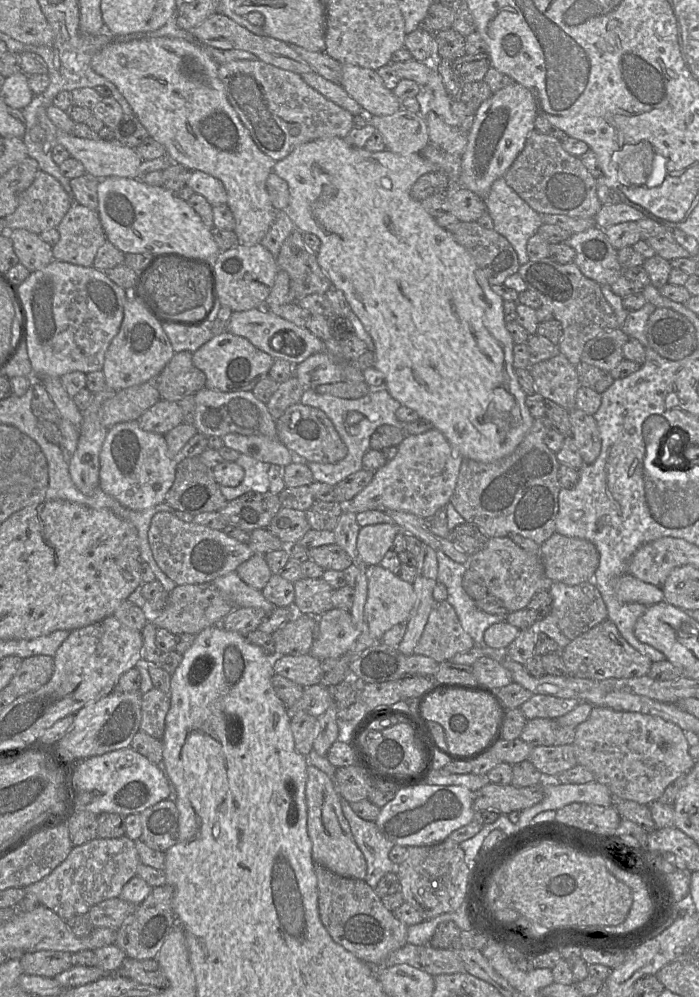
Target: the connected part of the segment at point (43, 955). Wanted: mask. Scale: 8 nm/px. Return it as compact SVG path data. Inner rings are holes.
M41 950L24 953L20 961L24 973L48 978L54 978L73 966L72 953L64 951Z

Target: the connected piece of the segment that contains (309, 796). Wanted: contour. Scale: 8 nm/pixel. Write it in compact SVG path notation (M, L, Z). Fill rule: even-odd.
M313 765L307 766L306 782L307 830L312 842L312 858L333 873L347 878L364 880L366 860L358 848L348 821L342 813L340 795L336 784L321 770Z

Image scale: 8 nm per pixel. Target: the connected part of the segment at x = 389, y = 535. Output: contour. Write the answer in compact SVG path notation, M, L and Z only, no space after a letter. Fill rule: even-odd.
M376 524L361 527L357 538L357 559L366 566L380 564L385 554L392 549L395 536L399 528L395 524Z

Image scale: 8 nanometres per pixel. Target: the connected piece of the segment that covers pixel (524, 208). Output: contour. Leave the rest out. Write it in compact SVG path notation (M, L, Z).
M505 181L493 182L483 201L486 204L494 227L514 247L520 265L527 263L527 242L543 224L542 215L532 209Z

